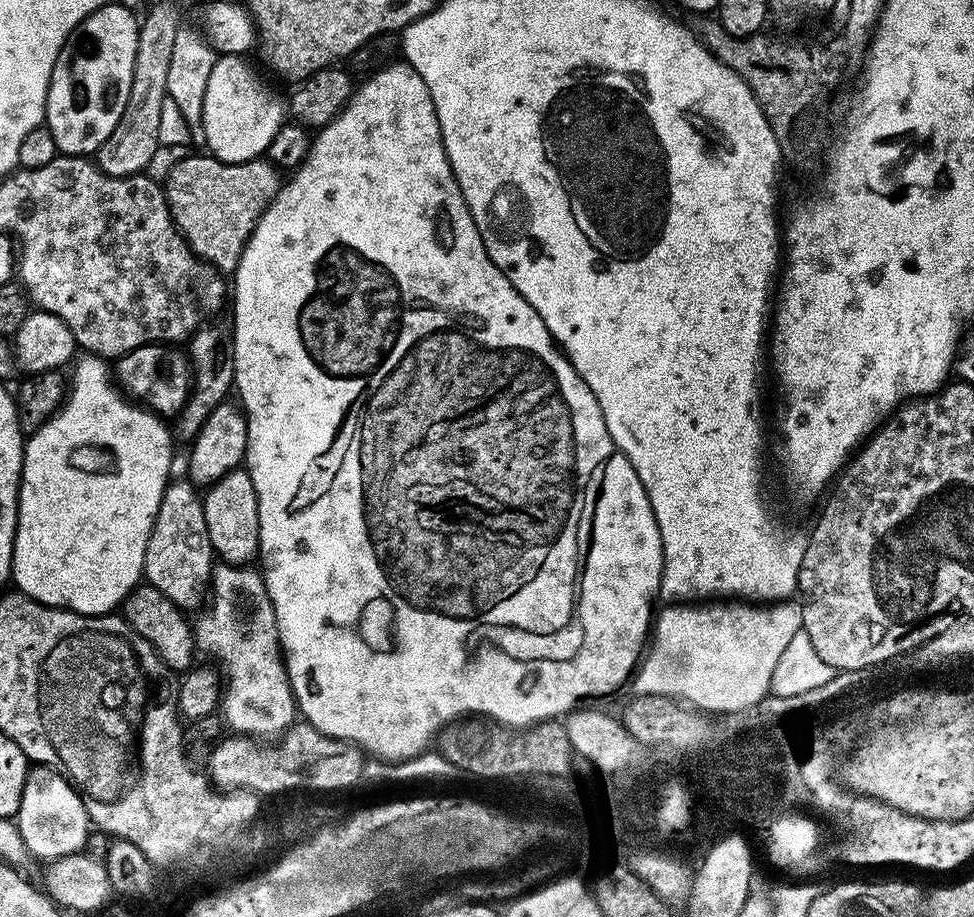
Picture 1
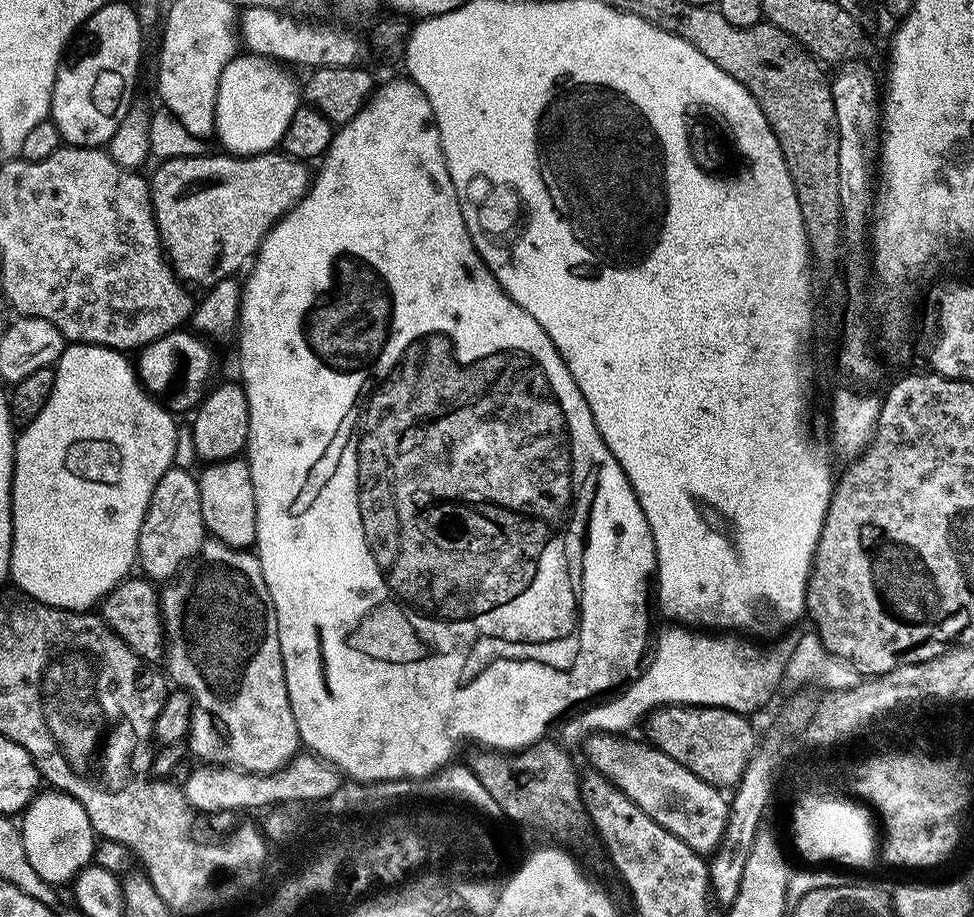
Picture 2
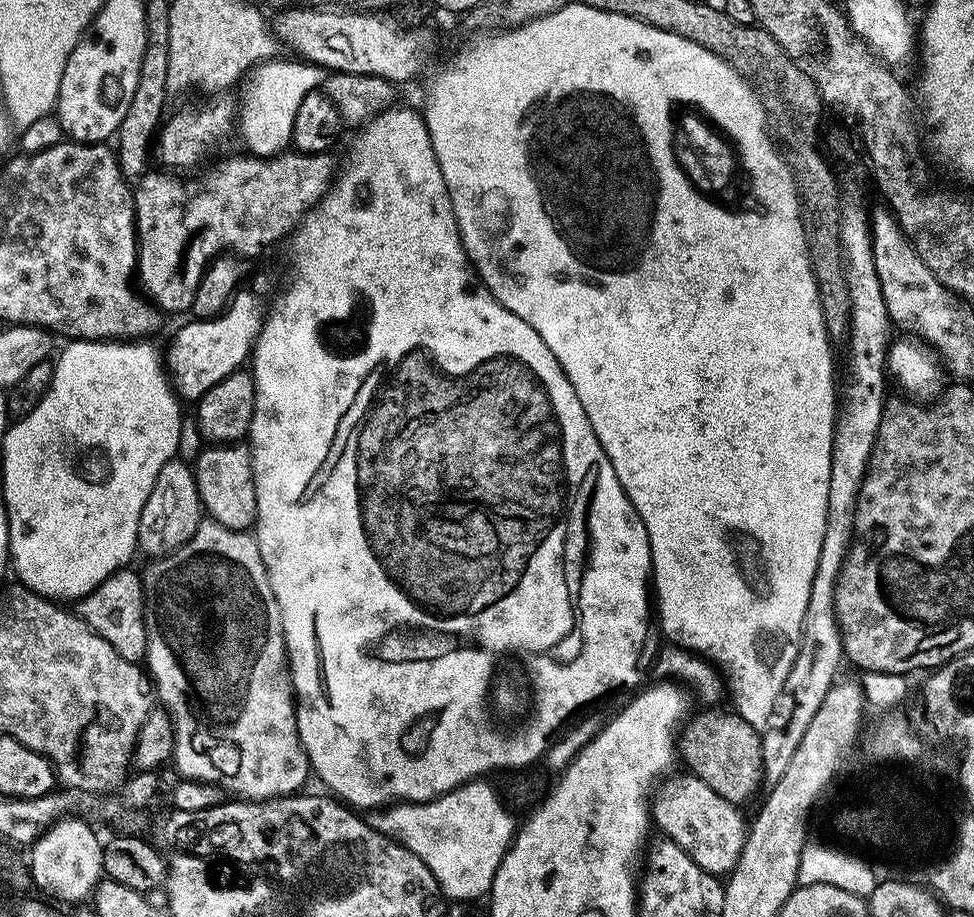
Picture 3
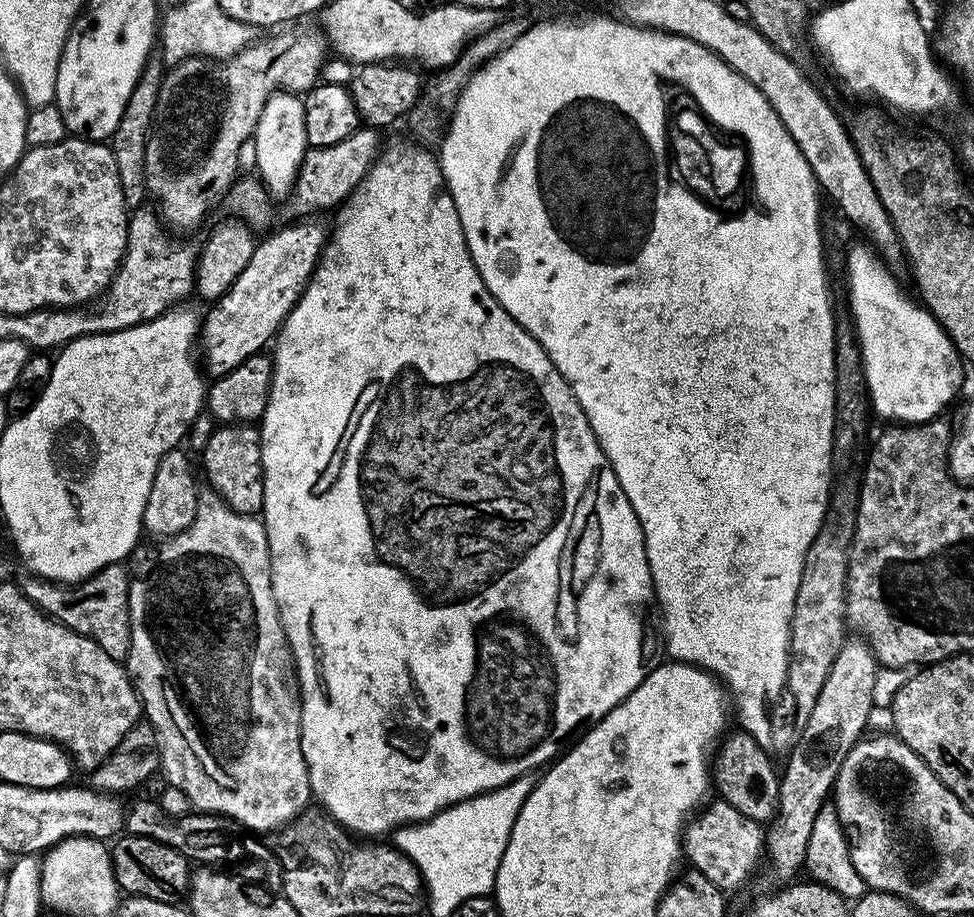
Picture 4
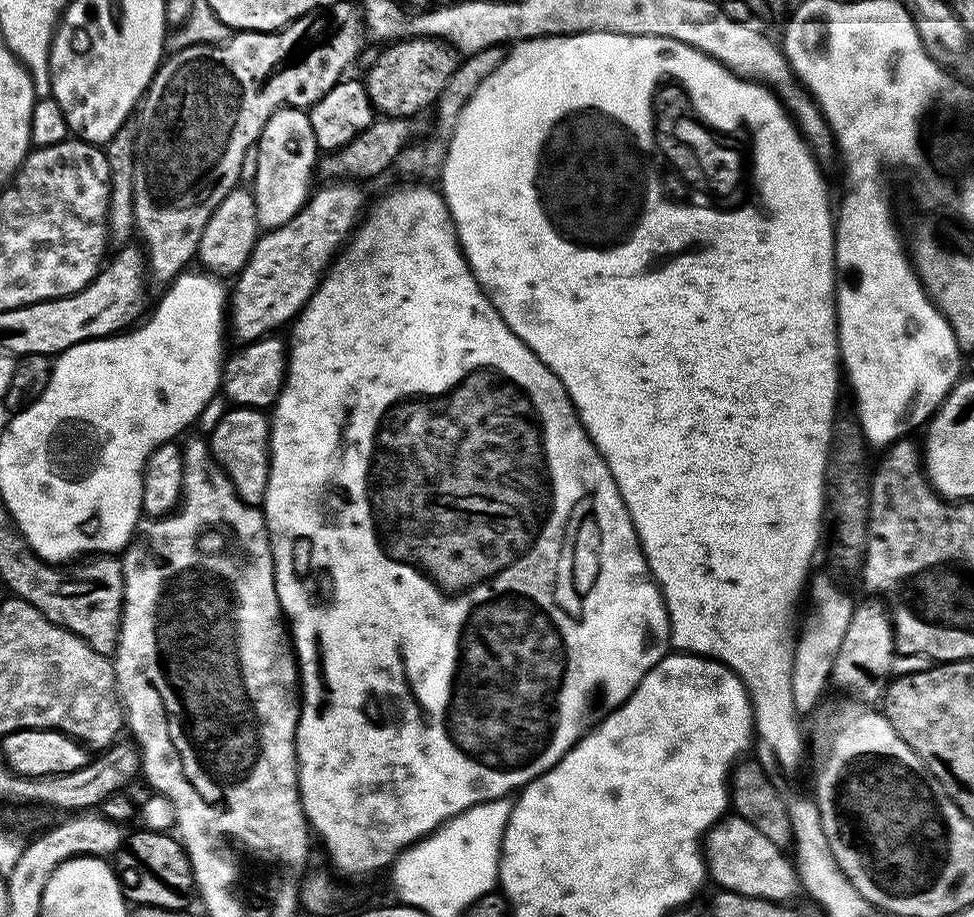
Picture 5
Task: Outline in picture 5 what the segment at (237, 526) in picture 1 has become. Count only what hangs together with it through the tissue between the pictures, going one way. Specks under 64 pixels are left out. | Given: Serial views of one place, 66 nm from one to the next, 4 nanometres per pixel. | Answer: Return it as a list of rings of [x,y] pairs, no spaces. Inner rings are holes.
[[[232,406],[218,418],[217,425],[207,433],[206,439],[208,447],[212,450],[212,457],[218,461],[220,468],[230,478],[230,482],[234,486],[234,490],[238,494],[238,498],[242,498],[242,502],[263,505],[264,495],[266,494],[266,486],[270,478],[270,462],[272,461],[272,453],[268,439],[272,433],[272,425],[270,416],[263,408],[241,408]]]

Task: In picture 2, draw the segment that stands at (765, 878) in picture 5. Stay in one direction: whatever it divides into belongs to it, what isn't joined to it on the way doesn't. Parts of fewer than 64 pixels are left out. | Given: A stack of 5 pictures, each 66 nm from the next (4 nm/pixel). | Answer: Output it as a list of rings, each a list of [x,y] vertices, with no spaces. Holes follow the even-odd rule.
[[[613,733],[591,734],[584,742],[585,748],[588,754],[588,759],[586,760],[589,765],[603,773],[640,810],[646,812],[651,819],[664,829],[683,840],[696,853],[708,856],[715,853],[716,849],[720,847],[728,826],[729,810],[731,808],[725,793],[720,788],[702,781],[686,766],[682,766],[680,762],[676,762],[676,760],[662,753],[656,747],[650,744],[645,744],[645,746],[641,747],[632,742],[627,743],[623,737]]]

